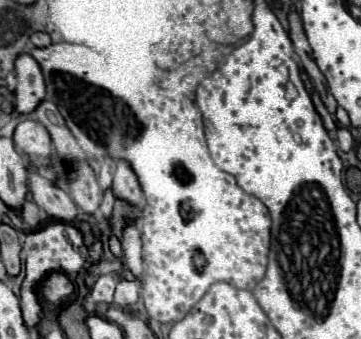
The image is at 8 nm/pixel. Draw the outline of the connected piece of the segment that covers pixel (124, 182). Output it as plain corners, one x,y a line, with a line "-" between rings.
125,161
117,163
117,171
115,171
115,179
113,179
113,191
115,191
117,199
123,199
133,207
145,205
143,191
137,183
137,177

